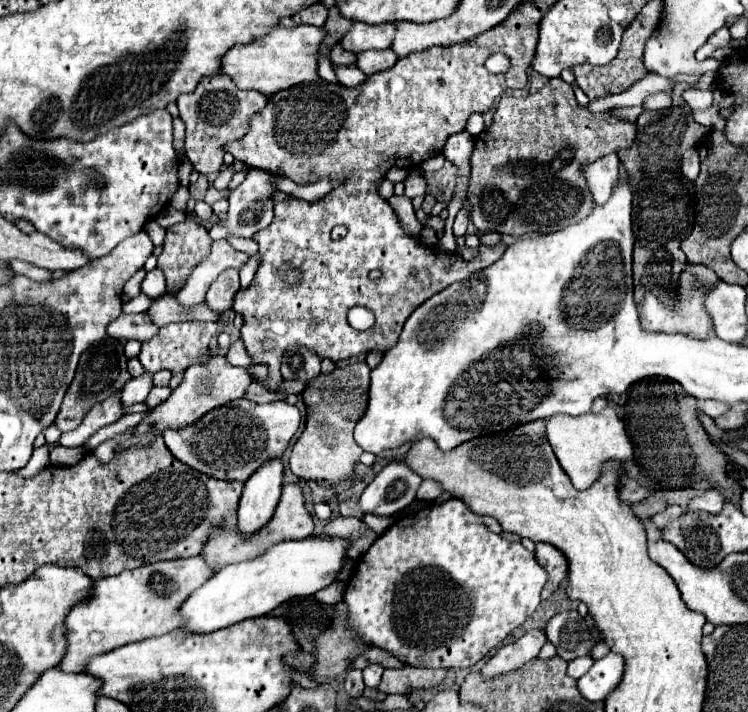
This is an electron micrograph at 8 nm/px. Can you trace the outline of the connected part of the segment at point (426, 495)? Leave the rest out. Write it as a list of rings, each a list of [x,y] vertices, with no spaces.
[[[423,480],[423,484],[417,490],[417,498],[427,500],[427,502],[437,500],[441,494],[443,494],[443,486],[439,486],[439,482],[435,480]]]

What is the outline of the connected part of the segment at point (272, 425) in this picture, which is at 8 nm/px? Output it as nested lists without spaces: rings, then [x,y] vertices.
[[[239,398],[207,412],[193,426],[181,430],[167,430],[163,438],[171,454],[183,464],[211,478],[245,482],[267,460],[281,458],[289,440],[297,432],[299,422],[301,422],[299,408],[283,400],[271,404],[255,404],[247,398]]]

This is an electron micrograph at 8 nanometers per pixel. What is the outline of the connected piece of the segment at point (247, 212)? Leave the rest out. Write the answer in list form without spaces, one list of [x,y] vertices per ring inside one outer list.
[[[251,168],[247,172],[247,178],[245,182],[233,190],[229,194],[229,216],[227,216],[227,222],[217,222],[211,230],[209,230],[209,236],[211,240],[221,240],[221,238],[227,238],[227,234],[233,234],[233,236],[243,236],[243,238],[251,238],[255,232],[267,228],[271,224],[271,218],[273,218],[273,198],[271,194],[277,192],[277,186],[273,184],[275,176],[273,174],[267,174],[263,170],[255,170]]]

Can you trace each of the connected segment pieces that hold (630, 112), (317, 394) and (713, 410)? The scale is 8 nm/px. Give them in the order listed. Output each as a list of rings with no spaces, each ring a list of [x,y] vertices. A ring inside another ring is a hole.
[[[642,105],[627,108],[614,108],[613,110],[610,110],[613,114],[617,114],[617,116],[629,120],[630,122],[636,122],[643,111]]]
[[[357,362],[357,364],[343,366],[343,368],[335,368],[329,374],[319,374],[319,376],[315,376],[315,380],[311,380],[311,384],[305,386],[301,396],[307,406],[307,424],[305,424],[303,434],[299,436],[299,440],[295,442],[295,446],[291,450],[291,458],[289,458],[291,472],[297,478],[305,478],[309,482],[325,480],[327,484],[339,484],[339,482],[349,480],[353,476],[353,466],[359,462],[359,456],[363,454],[359,444],[353,440],[353,428],[367,410],[369,366],[365,362]]]
[[[699,400],[699,402],[697,402],[697,408],[699,408],[701,412],[705,412],[707,416],[711,416],[711,418],[719,418],[721,414],[725,414],[725,412],[729,410],[727,404],[723,404],[723,402],[713,402],[713,400]]]

